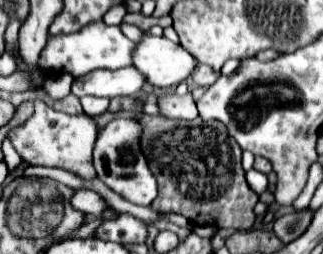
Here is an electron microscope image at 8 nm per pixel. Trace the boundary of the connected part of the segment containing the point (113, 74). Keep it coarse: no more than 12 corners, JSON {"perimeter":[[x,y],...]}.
{"perimeter":[[135,67],[95,69],[73,81],[77,97],[135,95],[145,75]]}

